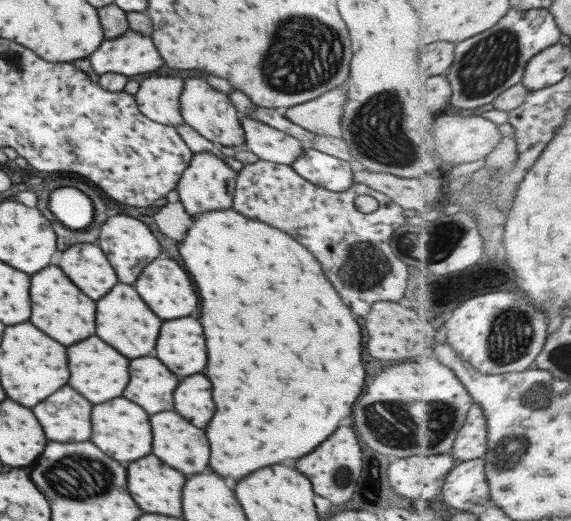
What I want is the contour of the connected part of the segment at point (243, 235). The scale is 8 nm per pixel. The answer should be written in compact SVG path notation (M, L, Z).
M230 207L224 210L209 210L204 214L198 214L192 218L192 226L186 232L186 238L178 244L180 258L184 262L186 272L190 278L194 278L196 294L200 300L200 324L206 336L206 352L208 352L208 364L206 364L206 378L212 382L212 400L216 404L216 412L210 418L206 426L206 438L210 444L210 468L220 474L222 478L230 476L234 480L244 478L246 474L270 466L280 464L284 460L296 460L298 456L308 454L314 450L328 434L334 432L338 422L350 414L350 408L358 394L362 392L364 384L364 370L360 362L360 332L358 324L352 318L350 310L340 302L338 294L334 292L332 284L324 278L320 264L314 260L314 256L306 250L298 241L294 242L288 234L282 234L282 230L274 230L272 226L248 220L242 214Z

